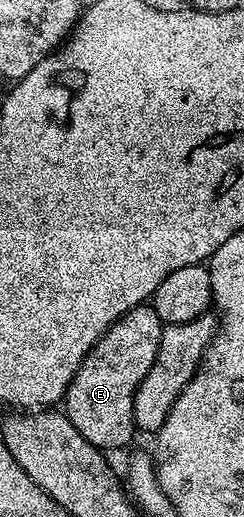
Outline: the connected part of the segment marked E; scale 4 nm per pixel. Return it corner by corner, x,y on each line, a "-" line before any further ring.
150,303
133,307
107,328
81,363
77,375
73,375
67,388
65,412
73,427
97,448
104,451
123,449
130,443
131,436
136,436
133,399
137,387
145,375
149,375
153,359
157,359
163,326

